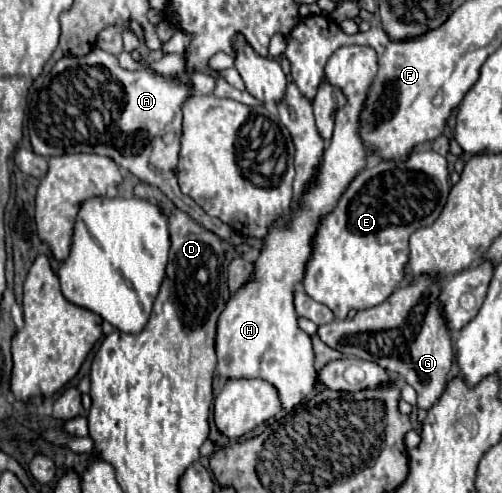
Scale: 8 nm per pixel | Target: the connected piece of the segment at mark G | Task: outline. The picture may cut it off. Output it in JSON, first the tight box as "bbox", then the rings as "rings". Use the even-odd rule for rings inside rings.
{"bbox":[317,276,453,410],"rings":[[[419,276],[411,284],[397,288],[383,304],[361,310],[355,318],[333,320],[317,328],[317,336],[333,350],[345,356],[379,364],[391,376],[403,378],[417,392],[417,408],[429,410],[447,386],[447,374],[453,366],[451,332],[439,316],[439,280]]]}

